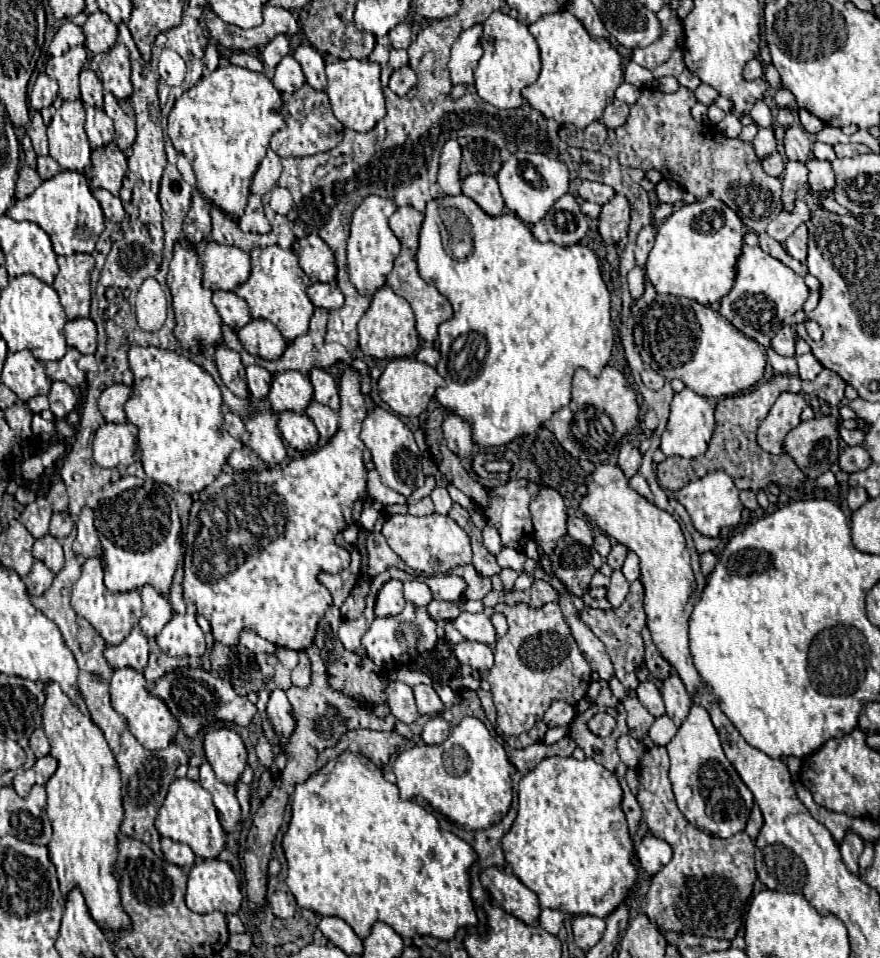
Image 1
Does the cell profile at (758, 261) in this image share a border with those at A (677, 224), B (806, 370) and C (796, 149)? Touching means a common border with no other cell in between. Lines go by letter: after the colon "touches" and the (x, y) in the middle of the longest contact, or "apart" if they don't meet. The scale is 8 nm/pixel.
A: touches (734, 275)
B: touches (797, 365)
C: apart

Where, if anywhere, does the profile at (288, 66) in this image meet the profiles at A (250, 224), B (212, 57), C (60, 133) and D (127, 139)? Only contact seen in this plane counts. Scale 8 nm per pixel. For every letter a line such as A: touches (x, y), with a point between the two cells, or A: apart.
A: apart
B: apart
C: apart
D: apart

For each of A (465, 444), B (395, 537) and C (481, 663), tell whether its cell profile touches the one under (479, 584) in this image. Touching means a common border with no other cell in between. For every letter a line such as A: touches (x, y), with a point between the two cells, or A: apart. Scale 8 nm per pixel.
A: apart
B: touches (461, 565)
C: apart

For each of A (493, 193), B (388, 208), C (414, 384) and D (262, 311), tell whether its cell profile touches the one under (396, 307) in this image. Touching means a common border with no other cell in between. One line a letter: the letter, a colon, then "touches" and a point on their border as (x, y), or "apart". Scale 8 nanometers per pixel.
A: apart
B: touches (378, 288)
C: touches (401, 357)
D: apart

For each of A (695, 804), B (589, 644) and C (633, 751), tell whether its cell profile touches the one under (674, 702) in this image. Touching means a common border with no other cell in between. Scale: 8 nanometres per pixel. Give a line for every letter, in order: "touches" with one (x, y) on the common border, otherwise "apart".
A: touches (686, 716)
B: apart
C: apart

